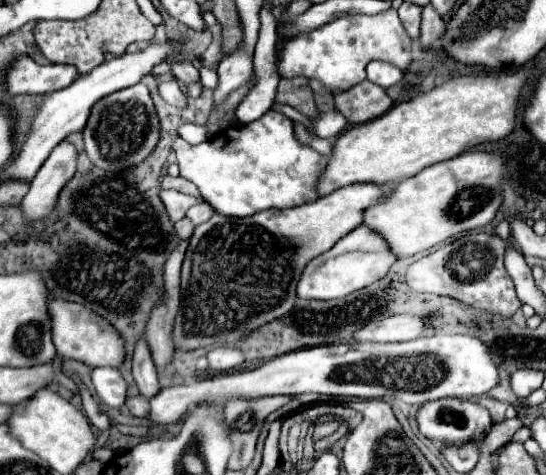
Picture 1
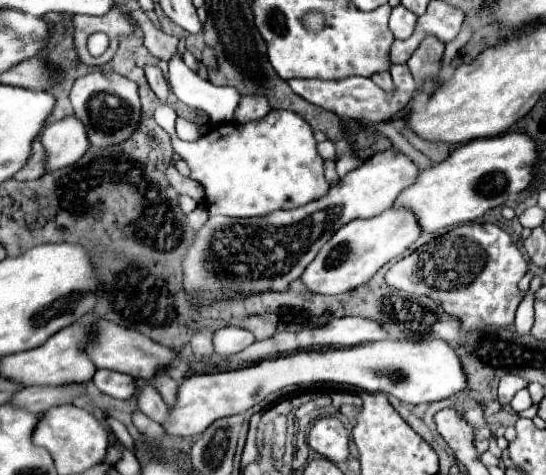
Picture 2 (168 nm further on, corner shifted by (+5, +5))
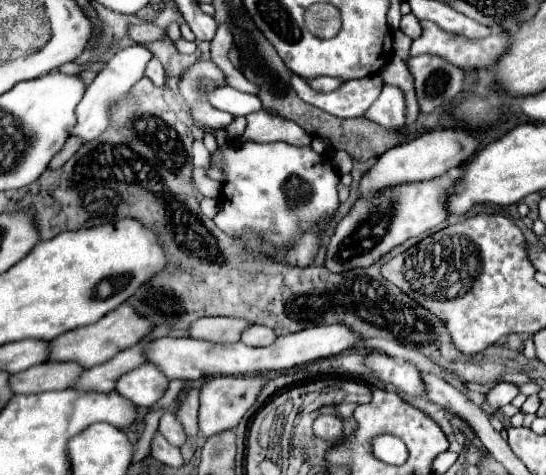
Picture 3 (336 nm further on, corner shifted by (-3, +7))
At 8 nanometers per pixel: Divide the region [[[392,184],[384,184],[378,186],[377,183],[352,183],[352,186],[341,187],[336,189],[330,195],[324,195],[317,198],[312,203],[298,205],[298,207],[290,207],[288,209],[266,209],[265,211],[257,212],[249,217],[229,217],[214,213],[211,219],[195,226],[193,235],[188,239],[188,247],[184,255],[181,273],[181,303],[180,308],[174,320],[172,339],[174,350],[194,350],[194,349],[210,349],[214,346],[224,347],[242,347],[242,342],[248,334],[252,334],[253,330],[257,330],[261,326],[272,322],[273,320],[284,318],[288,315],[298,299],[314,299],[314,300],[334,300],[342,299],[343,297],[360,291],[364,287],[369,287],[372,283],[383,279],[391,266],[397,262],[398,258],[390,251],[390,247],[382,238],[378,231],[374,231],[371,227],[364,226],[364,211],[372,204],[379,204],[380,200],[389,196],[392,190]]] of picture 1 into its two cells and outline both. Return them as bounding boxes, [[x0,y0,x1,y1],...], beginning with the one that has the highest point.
[[172,183,392,350],[296,225,398,300]]

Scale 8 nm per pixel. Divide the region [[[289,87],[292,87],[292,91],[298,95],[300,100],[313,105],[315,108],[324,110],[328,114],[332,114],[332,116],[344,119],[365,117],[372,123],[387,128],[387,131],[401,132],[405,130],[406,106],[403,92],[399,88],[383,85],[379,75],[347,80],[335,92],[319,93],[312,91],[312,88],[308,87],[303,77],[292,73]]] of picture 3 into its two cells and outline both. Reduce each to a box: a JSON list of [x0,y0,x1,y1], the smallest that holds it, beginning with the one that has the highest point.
[[289,73,383,119],[364,85,405,131]]

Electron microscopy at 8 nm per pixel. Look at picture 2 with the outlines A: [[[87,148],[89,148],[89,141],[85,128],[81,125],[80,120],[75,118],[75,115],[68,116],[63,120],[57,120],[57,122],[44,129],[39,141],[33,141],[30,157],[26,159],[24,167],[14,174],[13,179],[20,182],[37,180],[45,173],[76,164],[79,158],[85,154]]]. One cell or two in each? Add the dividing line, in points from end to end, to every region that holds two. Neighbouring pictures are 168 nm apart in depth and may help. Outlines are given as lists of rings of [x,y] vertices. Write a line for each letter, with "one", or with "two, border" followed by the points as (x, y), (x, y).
A: two, border (39, 140), (43, 147), (42, 163), (45, 172)

